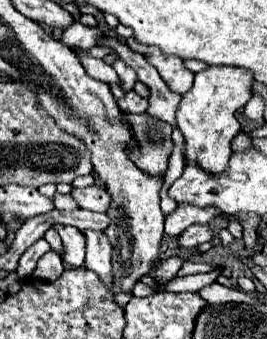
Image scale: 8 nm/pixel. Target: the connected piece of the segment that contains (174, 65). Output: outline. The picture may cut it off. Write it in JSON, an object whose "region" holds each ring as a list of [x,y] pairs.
{"region":[[[129,37],[127,45],[131,47],[131,51],[145,55],[145,59],[159,71],[159,75],[163,77],[163,81],[167,83],[167,87],[179,95],[185,95],[191,87],[193,87],[193,73],[183,67],[183,59],[179,57],[171,57],[171,55],[163,55],[163,51],[159,51],[159,47],[149,47],[149,45],[141,45],[137,39]]]}

